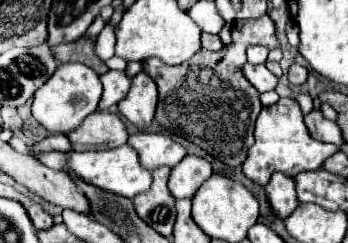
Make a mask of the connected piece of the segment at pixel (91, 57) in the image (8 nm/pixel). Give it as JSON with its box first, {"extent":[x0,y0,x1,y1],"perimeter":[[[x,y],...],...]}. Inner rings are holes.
{"extent":[52,38,108,74],"perimeter":[[[80,38],[80,40],[74,42],[74,44],[54,46],[54,48],[52,48],[52,54],[54,54],[54,60],[56,60],[58,64],[64,64],[64,62],[82,62],[82,64],[90,66],[96,74],[108,72],[108,68],[104,66],[104,62],[100,62],[98,56],[94,54],[92,46],[94,46],[94,40],[90,40],[90,38]]]}

